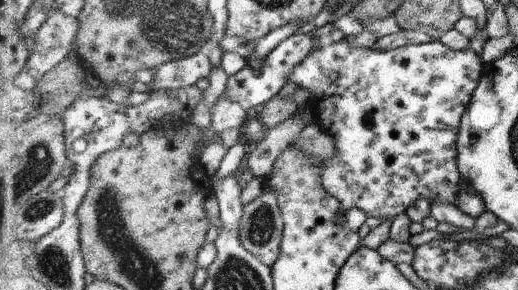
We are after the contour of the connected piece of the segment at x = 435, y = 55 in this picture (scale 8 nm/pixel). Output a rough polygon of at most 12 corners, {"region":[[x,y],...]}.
{"region":[[346,37],[288,82],[334,144],[323,186],[369,217],[455,205],[485,63]]}

